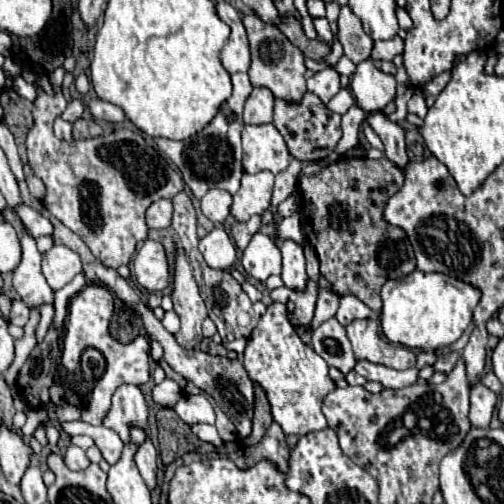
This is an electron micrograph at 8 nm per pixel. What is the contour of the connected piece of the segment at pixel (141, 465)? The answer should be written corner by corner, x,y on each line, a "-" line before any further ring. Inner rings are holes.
146,439
140,445
140,449
138,449
136,457
134,457
136,459
136,465
140,469
140,475
146,481
146,485
148,485
150,491
154,491
156,485
158,485
158,477
156,477
156,471
158,471
156,457
158,457
158,453
156,453
156,449
154,449
154,445
152,445
150,439

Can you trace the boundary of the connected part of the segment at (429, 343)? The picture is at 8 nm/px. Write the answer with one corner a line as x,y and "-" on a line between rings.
416,269
400,281
386,281
380,297
380,324
388,341
400,343
408,349
436,351
442,345
458,341
468,329
472,323
472,311
480,301
480,291
444,273
422,273

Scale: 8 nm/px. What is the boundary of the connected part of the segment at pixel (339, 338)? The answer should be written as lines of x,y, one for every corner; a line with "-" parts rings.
328,319
318,329
314,329
312,349
328,365
340,369
342,373
348,373
356,365
350,341
346,337
346,329
336,319

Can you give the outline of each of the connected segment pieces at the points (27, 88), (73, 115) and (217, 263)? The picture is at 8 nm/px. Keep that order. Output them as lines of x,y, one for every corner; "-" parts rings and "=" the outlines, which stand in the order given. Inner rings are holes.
18,77
12,87
14,87
14,91
16,91
20,97
24,97
24,99
28,99
28,101
36,101
36,97
38,97
36,87
34,87
32,83
26,83
22,77
=
72,99
72,101
68,103
68,107
66,107
66,111
62,113
62,119
74,123
74,121
78,121
78,119
84,115
84,109
86,109
86,105
84,105
82,99
=
222,227
210,231
204,239
200,239
198,247
200,247
200,253
204,255
208,267
226,271
236,261
236,247

